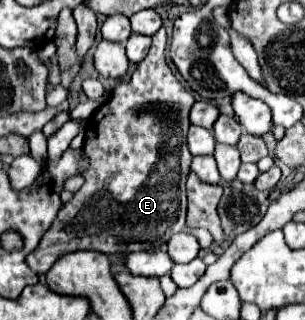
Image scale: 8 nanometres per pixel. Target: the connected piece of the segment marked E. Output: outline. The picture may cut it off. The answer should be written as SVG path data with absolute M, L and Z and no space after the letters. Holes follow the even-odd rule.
M161 28L155 36L151 36L151 48L149 48L149 54L143 58L143 62L137 64L137 68L133 70L131 74L131 80L129 84L117 84L111 92L111 98L107 98L105 104L101 104L93 116L87 120L85 124L85 142L83 142L83 152L85 152L85 158L87 158L87 168L81 172L83 176L83 186L73 192L73 198L69 202L65 202L61 206L61 210L57 212L57 218L53 220L53 224L49 226L49 230L43 234L39 246L33 250L33 264L31 270L35 270L37 274L47 274L49 266L63 254L69 254L73 250L97 250L97 252L103 252L103 254L115 254L115 252L141 252L141 250L155 250L163 244L167 244L167 240L171 238L171 234L177 234L177 232L183 232L185 230L185 210L187 210L187 196L185 196L185 180L187 180L187 174L189 174L189 164L191 164L191 154L187 150L187 130L189 130L189 110L195 102L193 94L179 82L177 74L171 70L171 66L167 64L165 60L165 46L167 46L167 34L165 34L165 28ZM139 106L167 106L167 108L175 108L175 114L169 114L167 118L163 118L161 114L151 114L151 112L139 112Z

